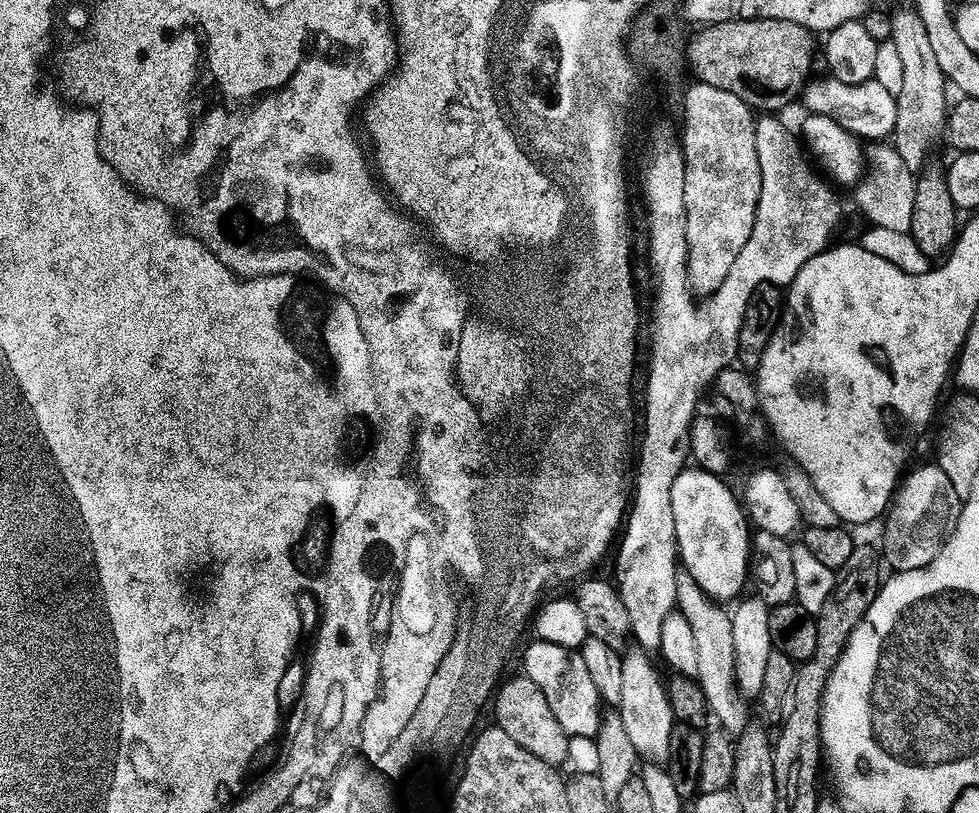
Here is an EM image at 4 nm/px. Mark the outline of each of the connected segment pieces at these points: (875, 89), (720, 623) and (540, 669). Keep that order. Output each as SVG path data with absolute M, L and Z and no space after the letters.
M825 78L807 83L802 90L802 101L810 114L822 114L838 122L843 129L864 140L876 140L889 137L895 126L896 98L895 93L888 90L876 78L862 84L842 84L836 79Z
M687 574L676 577L676 608L686 618L686 622L690 622L690 630L693 631L698 661L695 679L705 696L709 713L724 732L738 734L749 724L750 716L744 704L745 699L735 687L736 659L734 658L733 624L729 613L727 611L724 613L720 609L723 607L713 603Z
M539 638L533 641L524 652L523 675L528 676L530 682L538 686L538 690L542 690L546 702L550 702L550 710L554 710L554 718L558 718L558 726L562 726L562 730L569 738L595 737L597 730L600 729L602 699L579 651L563 648L554 642L546 642Z

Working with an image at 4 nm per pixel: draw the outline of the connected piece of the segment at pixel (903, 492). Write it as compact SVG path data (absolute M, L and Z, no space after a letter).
M929 462L910 472L903 477L902 483L897 487L894 499L887 509L886 519L883 521L885 524L882 560L885 565L888 563L892 567L893 573L925 568L940 553L940 547L947 540L949 532L956 526L956 519L959 518L962 507L962 497L954 490L954 486L950 486L950 478L946 478L946 470L940 468L939 464Z

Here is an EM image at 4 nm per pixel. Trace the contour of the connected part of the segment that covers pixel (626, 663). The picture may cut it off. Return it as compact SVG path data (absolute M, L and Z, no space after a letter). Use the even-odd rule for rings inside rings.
M633 648L618 669L622 678L621 695L616 705L622 718L622 726L636 752L651 763L667 763L669 756L669 736L676 725L676 719L668 702L665 683L652 664L652 658L644 651Z

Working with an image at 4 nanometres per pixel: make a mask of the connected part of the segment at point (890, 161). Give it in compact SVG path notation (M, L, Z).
M872 142L867 145L866 171L861 175L854 191L856 204L864 211L869 225L895 232L908 232L912 227L915 189L913 175L903 164L901 153L896 152L891 143Z

